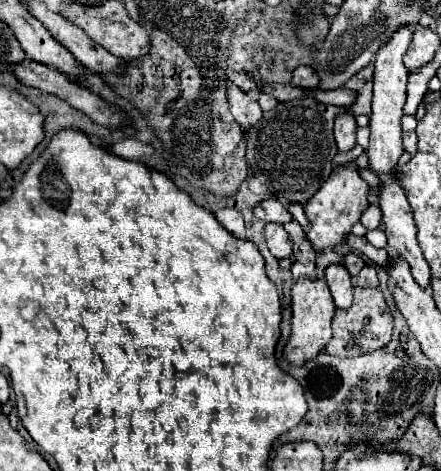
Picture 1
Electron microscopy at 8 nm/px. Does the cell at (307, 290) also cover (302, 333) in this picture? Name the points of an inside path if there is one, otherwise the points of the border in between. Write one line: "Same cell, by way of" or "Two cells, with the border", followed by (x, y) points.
Same cell, by way of (298, 310)

